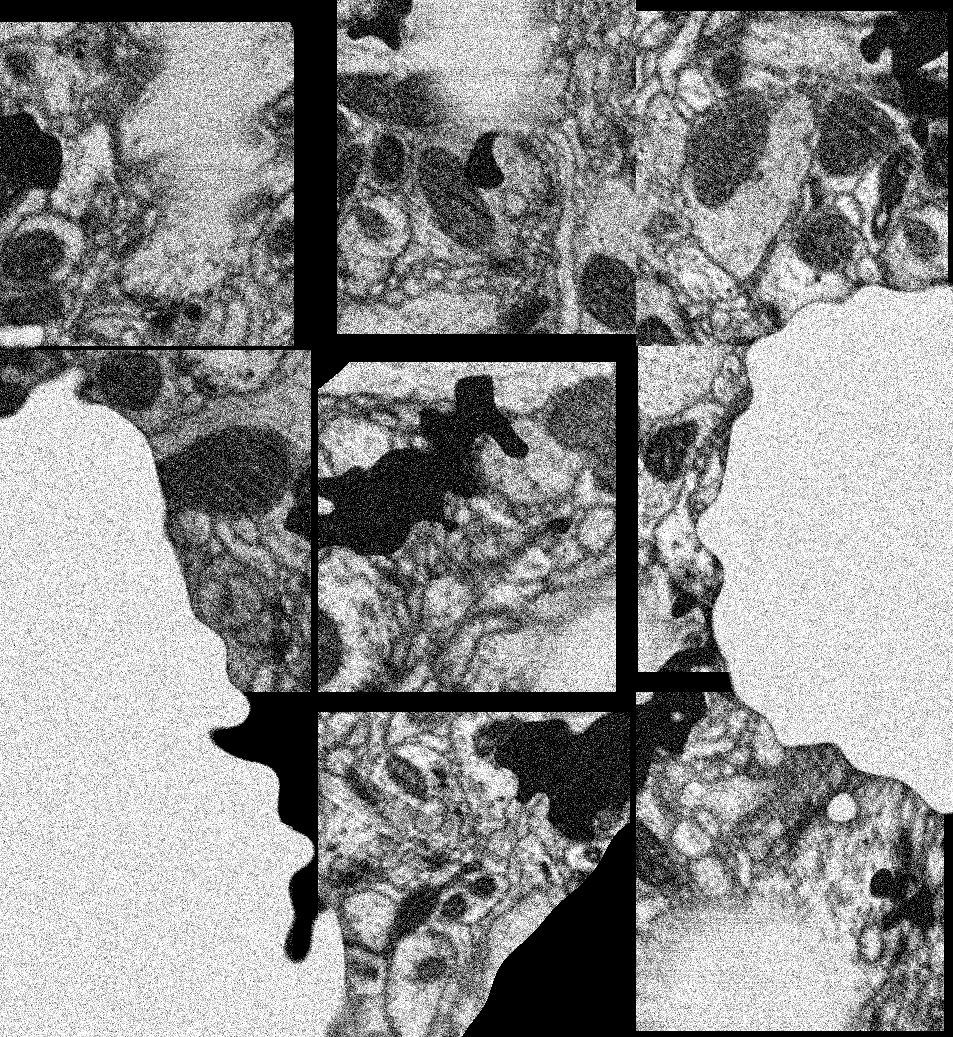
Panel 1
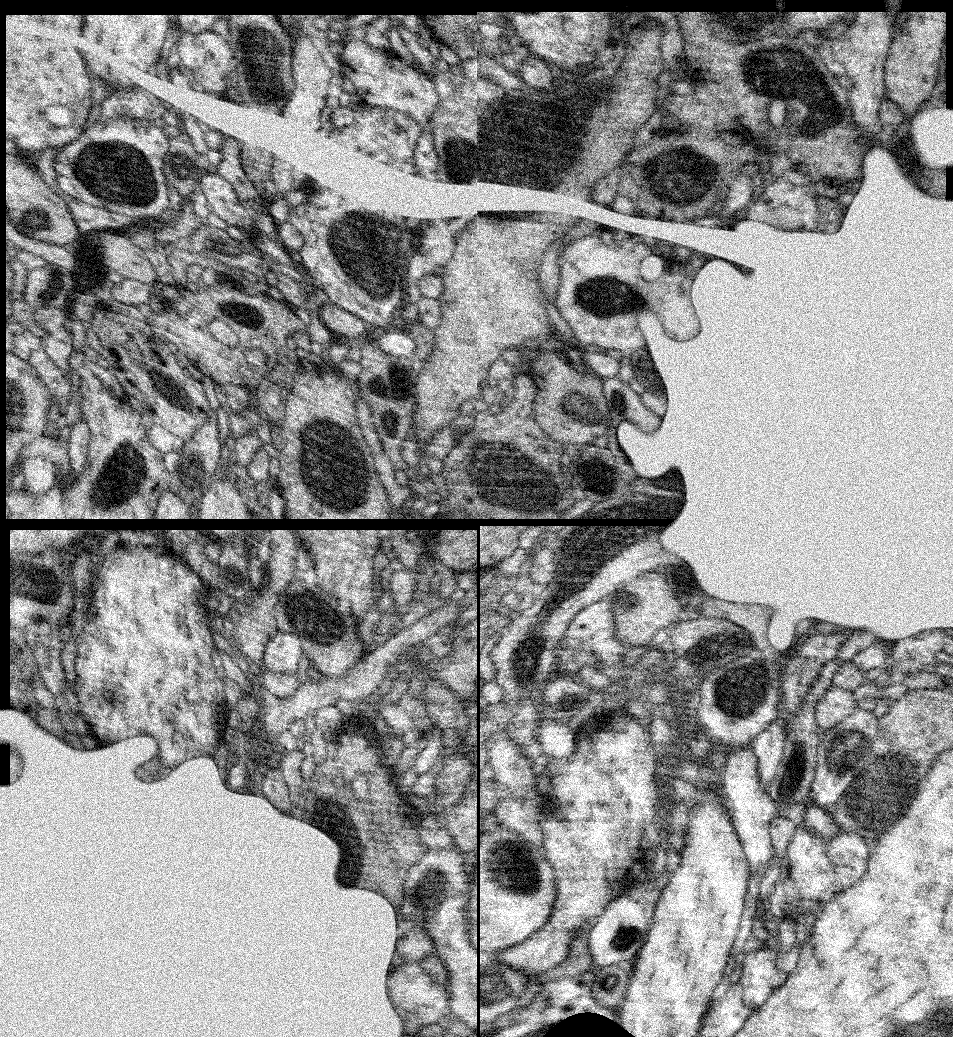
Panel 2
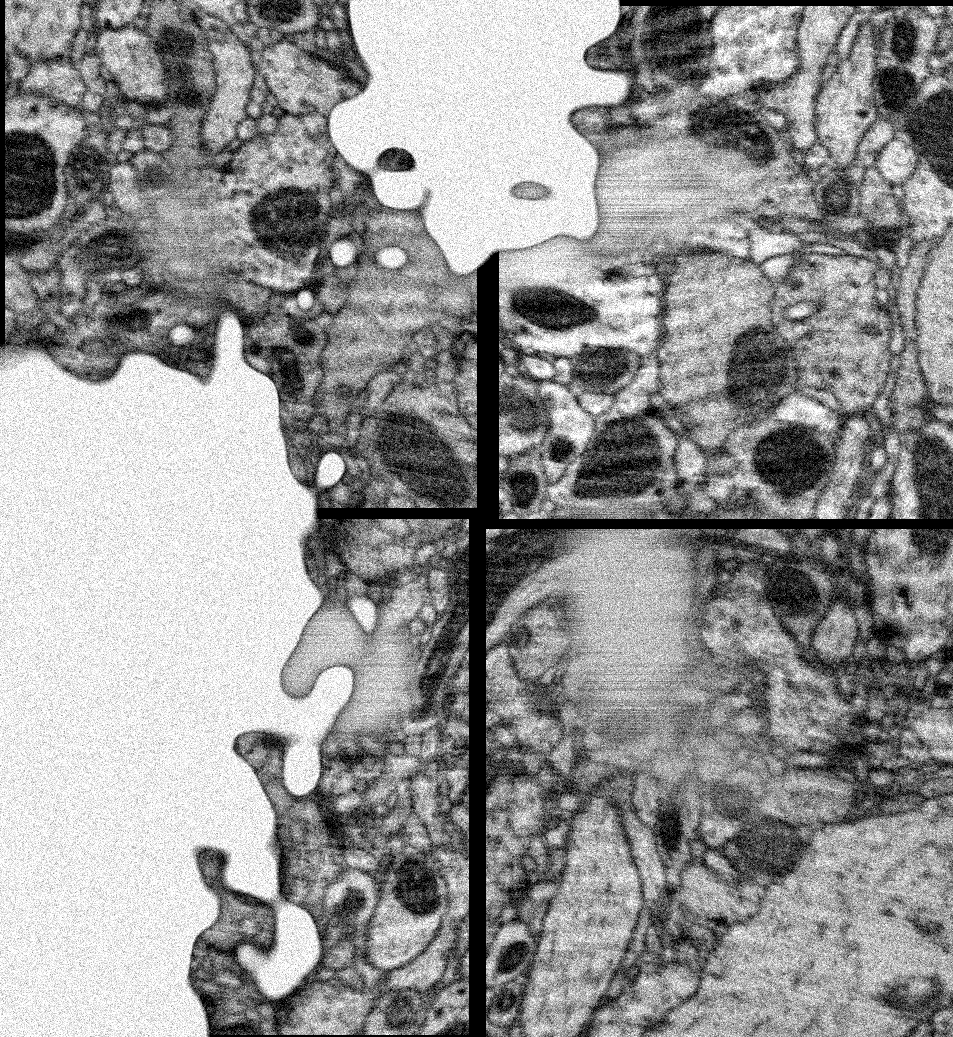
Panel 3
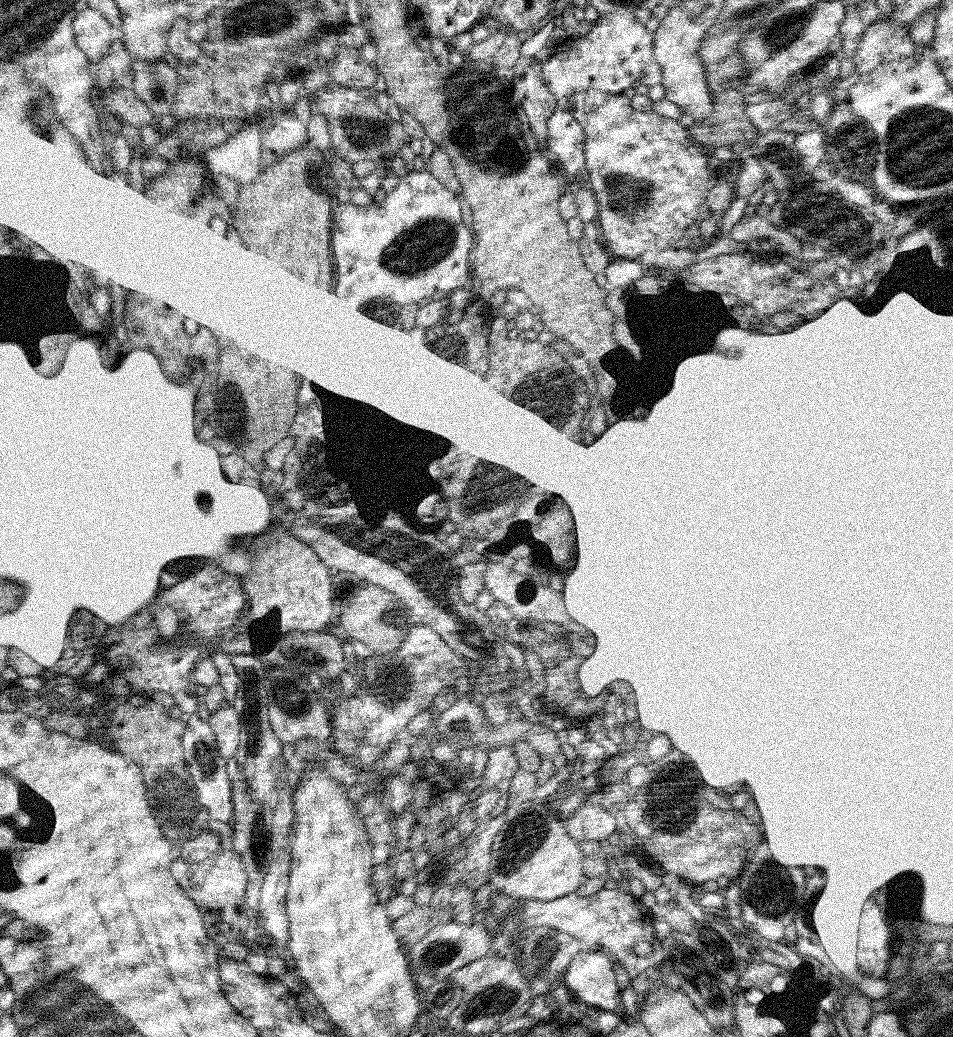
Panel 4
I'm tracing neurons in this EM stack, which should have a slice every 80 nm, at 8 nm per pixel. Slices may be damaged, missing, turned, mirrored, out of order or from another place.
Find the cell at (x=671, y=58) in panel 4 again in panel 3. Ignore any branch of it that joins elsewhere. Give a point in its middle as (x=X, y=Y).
(x=221, y=127)

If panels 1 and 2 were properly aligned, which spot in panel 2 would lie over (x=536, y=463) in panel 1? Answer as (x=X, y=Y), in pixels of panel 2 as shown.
(x=921, y=718)

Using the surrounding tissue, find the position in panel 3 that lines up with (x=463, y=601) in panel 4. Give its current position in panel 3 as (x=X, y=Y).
(x=447, y=610)

